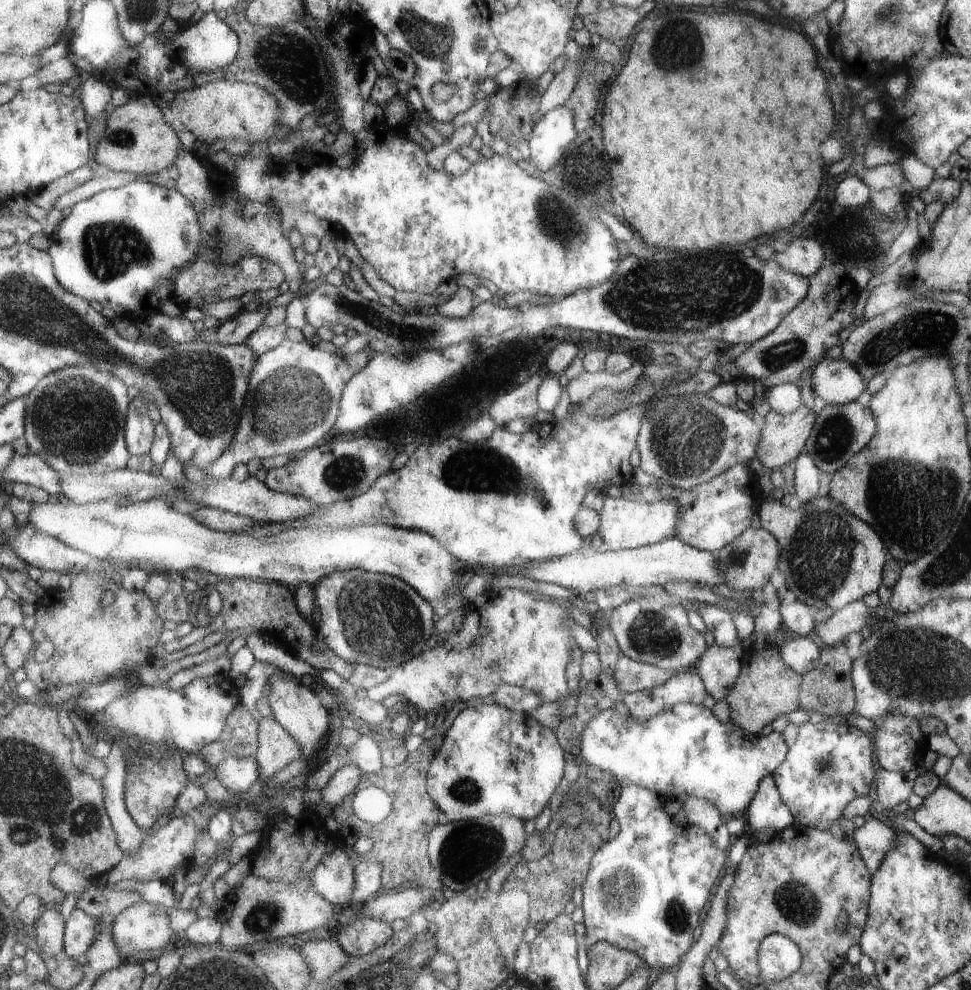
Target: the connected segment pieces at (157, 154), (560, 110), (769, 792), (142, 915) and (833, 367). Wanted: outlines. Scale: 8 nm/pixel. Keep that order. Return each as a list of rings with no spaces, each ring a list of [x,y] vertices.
[[[132,94],[123,106],[108,115],[104,135],[94,157],[98,166],[104,165],[110,171],[147,176],[167,170],[178,161],[183,146],[177,132],[165,122],[163,112],[155,99],[143,94]]]
[[[562,103],[534,124],[528,139],[530,168],[547,172],[561,158],[561,152],[576,136],[574,122],[575,116]]]
[[[769,775],[761,778],[754,798],[750,801],[745,813],[751,826],[762,828],[775,828],[781,831],[791,825],[791,820],[796,819],[789,810],[779,802],[775,786]]]
[[[139,902],[112,921],[113,940],[123,958],[143,950],[159,950],[175,939],[169,914],[157,905]]]
[[[824,357],[812,369],[806,384],[811,388],[813,396],[821,398],[826,405],[841,406],[853,402],[867,390],[867,381],[842,357]]]

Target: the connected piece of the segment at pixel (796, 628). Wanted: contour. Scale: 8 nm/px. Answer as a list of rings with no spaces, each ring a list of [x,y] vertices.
[[[787,596],[779,602],[777,610],[781,615],[781,626],[789,636],[812,636],[815,622],[811,607],[798,602],[792,596]]]

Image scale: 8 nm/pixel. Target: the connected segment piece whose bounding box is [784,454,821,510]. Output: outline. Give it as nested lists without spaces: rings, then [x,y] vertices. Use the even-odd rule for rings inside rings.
[[[799,454],[792,465],[794,465],[793,470],[795,471],[792,479],[792,490],[784,503],[789,509],[795,510],[801,504],[805,504],[805,502],[811,501],[811,498],[816,497],[821,472],[817,466],[813,465],[807,454]]]

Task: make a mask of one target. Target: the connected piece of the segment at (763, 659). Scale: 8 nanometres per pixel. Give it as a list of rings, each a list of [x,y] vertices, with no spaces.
[[[775,648],[749,654],[749,660],[739,668],[739,676],[723,698],[729,706],[730,722],[743,728],[748,734],[760,734],[763,726],[772,723],[781,715],[797,709],[802,676],[783,665]]]

